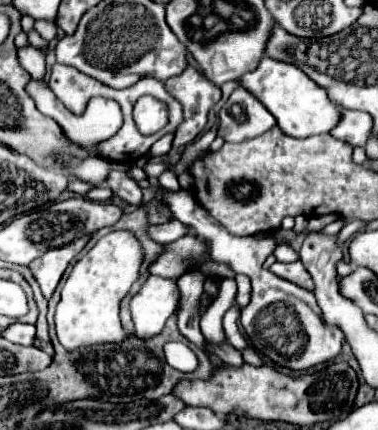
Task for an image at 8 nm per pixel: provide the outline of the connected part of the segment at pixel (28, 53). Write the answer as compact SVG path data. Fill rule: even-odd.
M26 45L26 47L20 47L20 49L18 49L18 61L20 61L20 65L22 65L34 79L42 79L42 77L44 77L44 59L46 59L46 53L44 53L44 49L40 49L40 47Z

